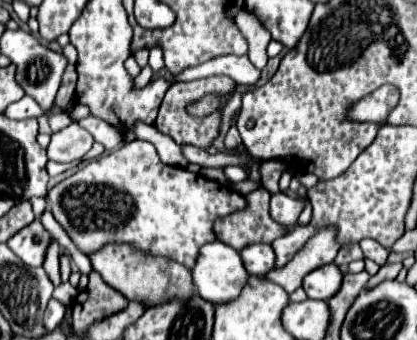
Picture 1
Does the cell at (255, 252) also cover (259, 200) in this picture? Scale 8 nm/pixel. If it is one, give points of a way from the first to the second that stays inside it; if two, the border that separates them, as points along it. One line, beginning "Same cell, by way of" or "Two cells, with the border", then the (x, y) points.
Two cells, with the border (240, 252), (244, 247), (250, 245), (250, 243), (258, 242), (271, 244)

